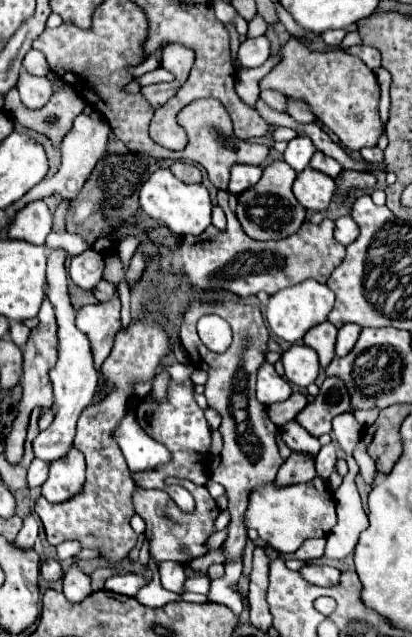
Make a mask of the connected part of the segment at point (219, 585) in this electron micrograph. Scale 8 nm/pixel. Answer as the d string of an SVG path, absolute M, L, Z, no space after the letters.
M240 561L228 563L228 565L226 565L226 573L224 573L222 577L210 579L208 601L228 605L232 611L242 613L242 607L244 607L244 605L242 605L242 597L240 597L240 593L236 591L240 573L242 573L242 563L240 563Z

